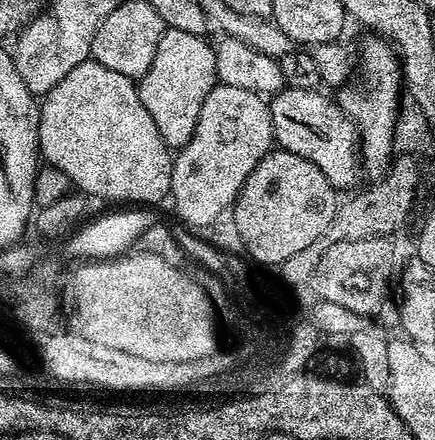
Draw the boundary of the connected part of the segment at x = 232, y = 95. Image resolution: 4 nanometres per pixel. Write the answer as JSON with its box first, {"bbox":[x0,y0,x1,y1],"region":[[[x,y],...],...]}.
{"bbox":[169,82,274,227],"region":[[[219,82],[202,103],[193,137],[175,154],[169,198],[185,226],[208,227],[235,204],[237,193],[258,161],[274,145],[269,102],[248,89]]]}

